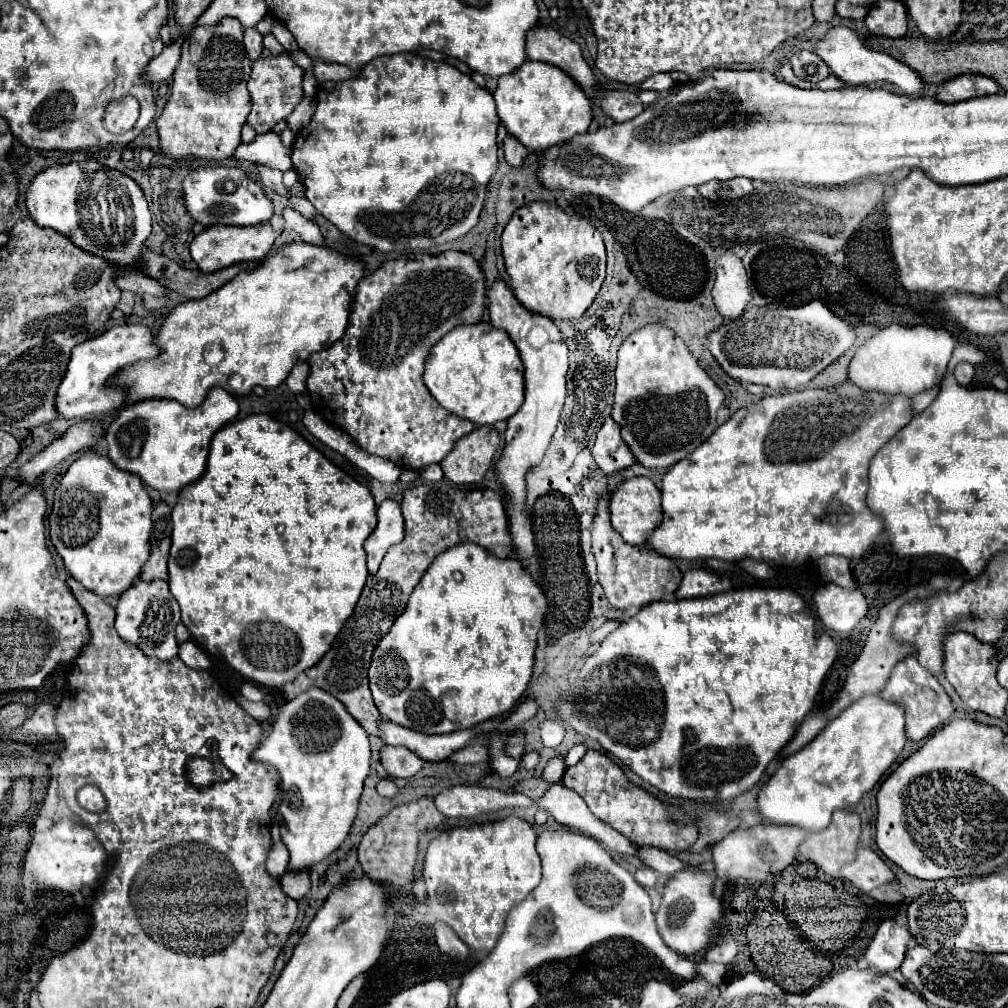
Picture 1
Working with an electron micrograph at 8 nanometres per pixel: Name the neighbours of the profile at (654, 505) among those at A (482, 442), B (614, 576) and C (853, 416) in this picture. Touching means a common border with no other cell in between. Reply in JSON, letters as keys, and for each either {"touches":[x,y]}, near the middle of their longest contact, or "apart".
{"A":"apart","B":{"touches":[618,532]},"C":{"touches":[662,517]}}

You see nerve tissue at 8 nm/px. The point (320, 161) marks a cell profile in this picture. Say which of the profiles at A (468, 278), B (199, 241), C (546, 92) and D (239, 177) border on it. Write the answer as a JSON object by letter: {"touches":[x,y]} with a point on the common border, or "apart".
{"A":{"touches":[414,251]},"B":"apart","C":{"touches":[495,106]},"D":"apart"}

